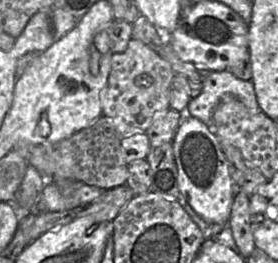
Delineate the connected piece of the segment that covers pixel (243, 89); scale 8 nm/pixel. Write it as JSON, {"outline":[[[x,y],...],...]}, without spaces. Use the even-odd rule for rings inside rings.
{"outline":[[[225,70],[211,72],[202,84],[200,95],[190,100],[187,114],[201,120],[209,127],[212,124],[213,113],[225,94],[238,98],[250,114],[261,111],[252,80],[241,80],[229,70]]]}

